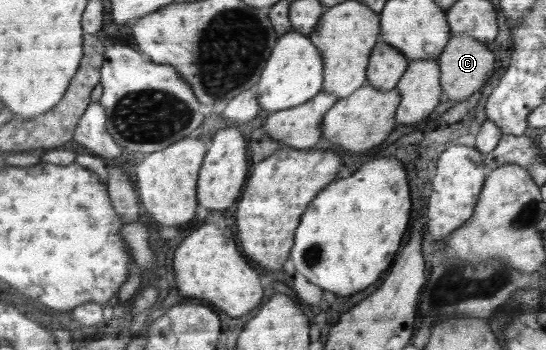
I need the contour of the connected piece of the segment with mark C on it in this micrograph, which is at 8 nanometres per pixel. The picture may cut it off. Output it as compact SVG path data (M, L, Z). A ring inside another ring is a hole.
M466 34L452 36L437 61L440 64L440 84L443 86L444 99L442 102L445 100L461 102L469 98L491 78L493 68L495 68L495 58L483 46L483 42Z

